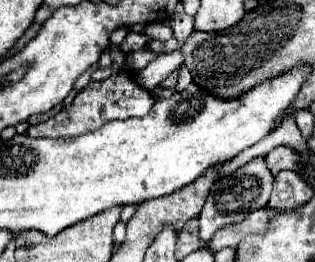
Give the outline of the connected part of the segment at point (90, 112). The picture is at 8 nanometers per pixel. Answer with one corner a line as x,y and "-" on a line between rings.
109,46
107,52
111,54
113,60
113,74
107,80
101,82
89,82
85,90
81,90
69,106
65,106
61,112
51,116
49,120
29,126
27,136
31,138
77,138
87,132
99,130
103,124
109,120
125,120
133,116
147,116
155,104
153,96
149,90
145,90
137,80
131,70
127,70
127,54
121,50
121,46

